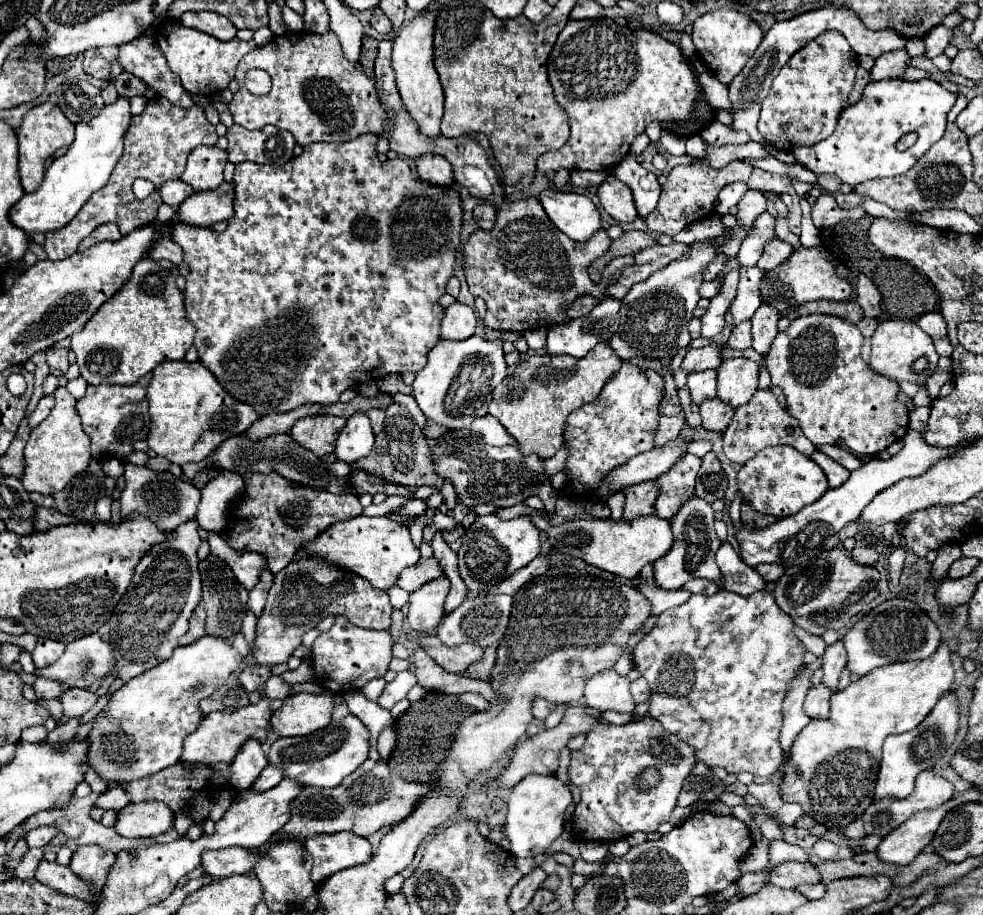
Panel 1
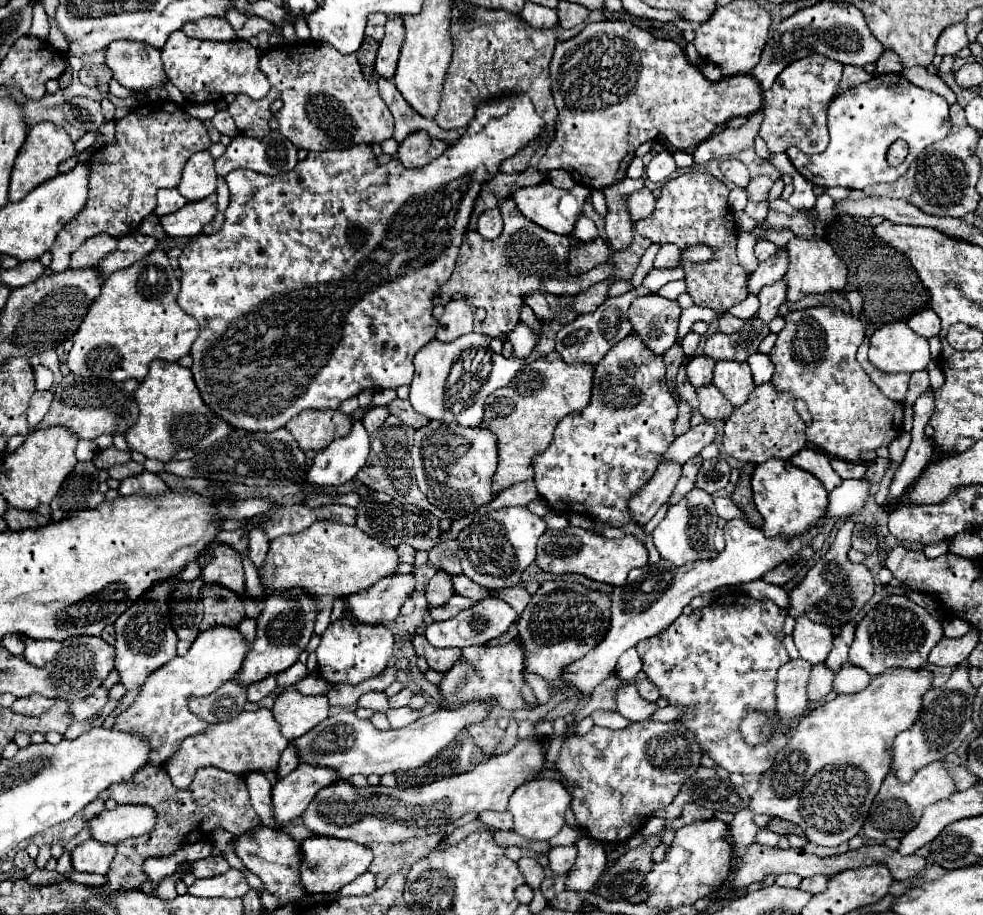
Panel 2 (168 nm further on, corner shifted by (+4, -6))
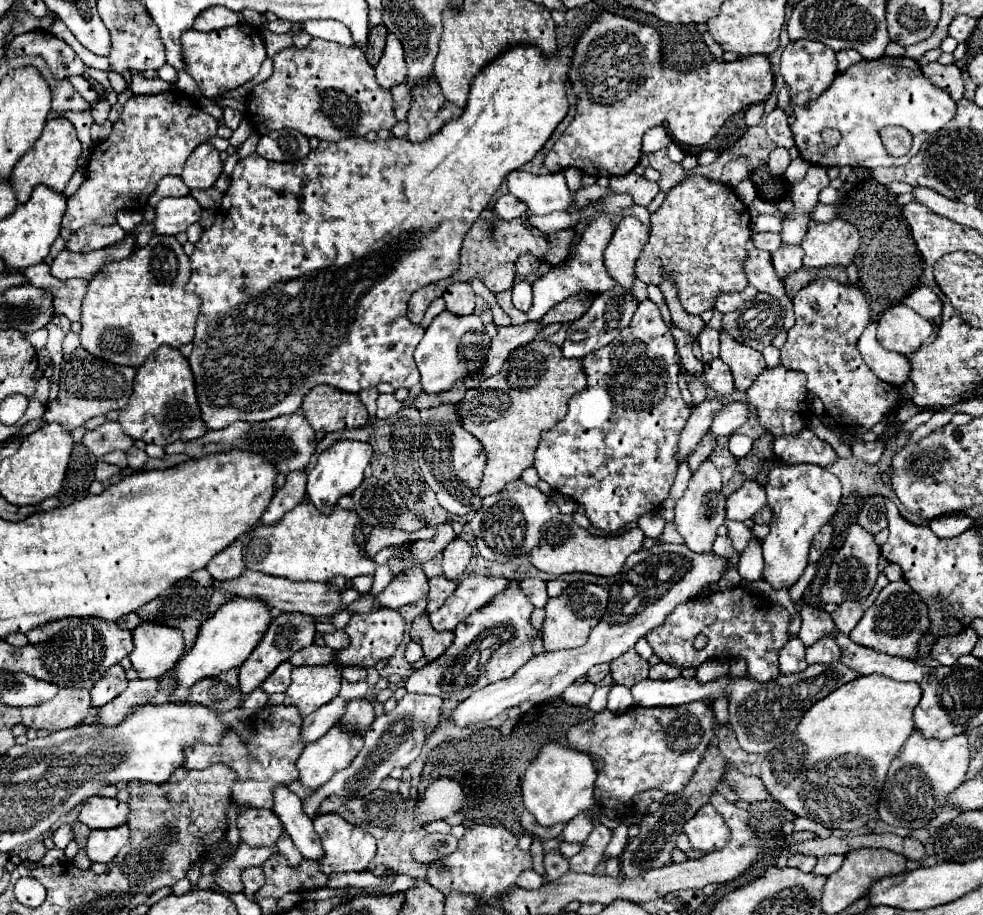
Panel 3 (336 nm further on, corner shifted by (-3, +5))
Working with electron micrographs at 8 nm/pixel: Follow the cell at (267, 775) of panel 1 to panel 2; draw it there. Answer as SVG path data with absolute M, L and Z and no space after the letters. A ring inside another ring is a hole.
M287 747L279 759L279 765L277 765L277 779L283 779L285 775L289 775L295 767L297 767L297 753L293 751L293 747Z

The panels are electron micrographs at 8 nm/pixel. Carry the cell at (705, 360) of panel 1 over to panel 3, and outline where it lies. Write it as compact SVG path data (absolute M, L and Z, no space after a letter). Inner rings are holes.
M758 294L754 298L754 312L758 312L758 316L746 322L742 318L744 310L746 306L740 306L738 310L724 314L722 330L736 336L742 344L748 344L750 348L764 350L782 330L784 308L780 308L780 304L776 304L776 298L772 298L770 294Z

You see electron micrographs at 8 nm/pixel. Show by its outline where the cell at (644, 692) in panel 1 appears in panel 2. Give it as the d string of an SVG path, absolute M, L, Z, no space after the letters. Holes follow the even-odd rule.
M645 679L645 681L639 681L639 683L635 683L635 687L637 687L639 695L641 695L643 699L651 701L651 703L655 703L655 701L661 697L661 695L659 695L659 691L657 691L657 687L653 687L653 683L649 683L647 679Z

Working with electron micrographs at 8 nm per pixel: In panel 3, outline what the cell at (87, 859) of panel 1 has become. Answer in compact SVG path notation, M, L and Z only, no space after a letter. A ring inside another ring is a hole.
M126 824L108 828L108 830L92 830L86 844L86 854L92 862L110 862L126 844L128 844L130 828Z

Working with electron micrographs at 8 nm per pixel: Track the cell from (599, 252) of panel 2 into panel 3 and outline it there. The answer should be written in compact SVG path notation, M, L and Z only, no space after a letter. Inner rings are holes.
M566 228L566 230L558 230L558 232L552 232L552 234L546 234L546 240L550 244L548 252L544 254L544 262L546 264L560 264L562 260L568 258L568 252L574 244L574 238L576 238L576 232L572 228Z

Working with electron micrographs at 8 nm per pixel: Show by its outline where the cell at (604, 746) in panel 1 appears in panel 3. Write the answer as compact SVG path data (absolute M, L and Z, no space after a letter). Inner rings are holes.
M690 702L676 708L642 708L632 706L622 714L614 714L610 710L598 712L594 718L580 722L568 730L568 746L586 754L600 756L604 760L604 768L598 772L596 780L596 800L604 808L616 808L616 812L630 812L632 810L632 796L650 788L658 788L664 792L680 792L692 772L700 764L708 744L714 738L714 712L708 702Z

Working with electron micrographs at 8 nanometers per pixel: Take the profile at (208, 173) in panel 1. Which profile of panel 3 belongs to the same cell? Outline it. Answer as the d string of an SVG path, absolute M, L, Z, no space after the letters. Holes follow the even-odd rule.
M200 144L190 158L186 160L182 180L188 188L212 188L218 176L222 174L222 162L220 162L220 152L212 144Z

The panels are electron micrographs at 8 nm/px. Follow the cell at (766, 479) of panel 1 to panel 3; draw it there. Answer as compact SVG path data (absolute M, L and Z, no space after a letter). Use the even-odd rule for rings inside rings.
M782 464L768 472L766 496L774 516L770 534L762 542L764 572L762 578L774 590L792 588L808 566L808 548L814 534L836 514L842 492L840 480L822 466L814 464Z

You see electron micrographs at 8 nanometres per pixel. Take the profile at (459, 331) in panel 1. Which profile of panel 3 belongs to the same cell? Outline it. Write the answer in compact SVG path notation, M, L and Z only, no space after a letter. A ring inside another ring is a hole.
M468 282L450 284L442 298L446 302L446 308L452 314L466 316L466 314L474 312L474 290L472 290L472 286Z

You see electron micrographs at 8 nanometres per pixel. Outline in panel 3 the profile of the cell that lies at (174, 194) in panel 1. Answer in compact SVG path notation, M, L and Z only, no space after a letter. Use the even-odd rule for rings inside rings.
M164 176L158 182L158 186L152 192L152 196L148 198L148 204L150 206L156 206L166 196L188 196L188 194L190 194L190 188L182 182L180 176Z

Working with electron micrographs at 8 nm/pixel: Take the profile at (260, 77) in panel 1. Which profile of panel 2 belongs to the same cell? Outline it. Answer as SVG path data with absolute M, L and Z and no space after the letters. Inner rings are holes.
M175 31L161 49L161 59L169 81L173 81L191 103L215 103L227 93L245 93L251 99L263 99L269 93L267 77L257 71L259 53L247 41L197 41L183 31Z

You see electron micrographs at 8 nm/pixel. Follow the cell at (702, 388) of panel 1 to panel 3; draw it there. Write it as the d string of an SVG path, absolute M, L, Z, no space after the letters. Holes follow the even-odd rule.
M706 326L706 328L696 336L696 342L698 342L700 348L702 348L704 362L718 358L718 346L720 346L720 340L718 340L718 332L716 332L716 330L712 330L712 328Z

